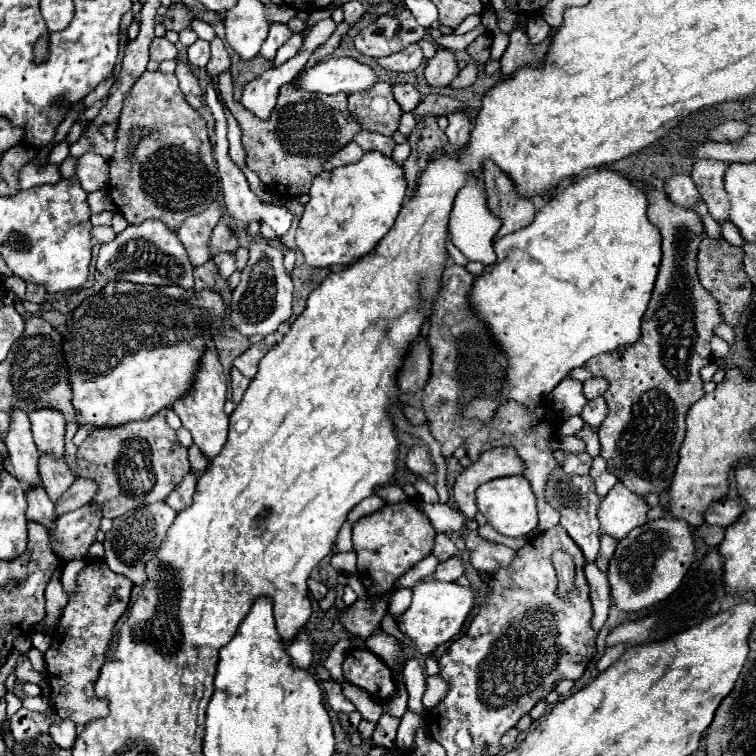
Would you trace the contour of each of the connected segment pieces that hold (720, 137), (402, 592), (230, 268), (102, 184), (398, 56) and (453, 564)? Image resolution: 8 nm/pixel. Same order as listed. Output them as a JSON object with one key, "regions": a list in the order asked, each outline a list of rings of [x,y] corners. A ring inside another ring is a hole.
{"regions":[[[[726,121],[722,125],[716,125],[710,133],[708,139],[710,141],[736,141],[744,135],[748,135],[750,127],[742,125],[742,121]]],[[[398,589],[390,599],[390,613],[394,617],[398,617],[410,605],[410,601],[412,601],[412,591],[410,589]]],[[[218,253],[218,255],[214,257],[214,263],[216,263],[216,267],[218,267],[220,277],[224,277],[224,279],[228,279],[228,277],[236,271],[236,265],[234,265],[234,255],[228,255],[228,253]]],[[[84,153],[76,163],[76,175],[82,189],[92,193],[108,187],[108,161],[96,153]]],[[[414,43],[414,45],[408,45],[406,49],[402,49],[400,53],[394,53],[392,57],[384,57],[384,59],[376,59],[376,63],[386,69],[386,71],[396,71],[396,73],[408,73],[408,71],[414,71],[420,63],[422,63],[422,51],[420,47]]],[[[450,557],[444,563],[440,563],[434,571],[434,577],[438,581],[456,581],[464,573],[464,563],[458,557]]]]}

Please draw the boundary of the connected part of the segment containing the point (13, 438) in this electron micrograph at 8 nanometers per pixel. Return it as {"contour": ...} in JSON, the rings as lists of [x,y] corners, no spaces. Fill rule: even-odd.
{"contour":[[[16,409],[10,413],[10,425],[8,425],[4,443],[6,443],[8,457],[10,457],[10,463],[12,463],[12,469],[18,481],[22,481],[26,487],[38,485],[40,475],[38,475],[36,461],[40,453],[32,441],[30,421],[24,411]]]}

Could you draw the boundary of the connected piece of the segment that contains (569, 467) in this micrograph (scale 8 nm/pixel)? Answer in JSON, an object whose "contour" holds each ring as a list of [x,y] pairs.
{"contour":[[[564,451],[564,461],[562,461],[562,469],[566,473],[572,473],[572,475],[586,475],[588,469],[592,465],[592,457],[584,451],[584,453],[570,453],[570,451]]]}

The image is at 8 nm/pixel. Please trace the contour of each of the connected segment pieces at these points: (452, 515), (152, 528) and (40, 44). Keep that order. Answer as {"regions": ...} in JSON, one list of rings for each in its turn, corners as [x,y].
{"regions":[[[[422,503],[424,513],[430,517],[436,533],[454,533],[464,527],[464,517],[450,505],[442,503]]],[[[152,503],[152,505],[140,505],[122,517],[116,517],[112,521],[112,529],[104,537],[104,549],[106,549],[106,563],[114,573],[126,575],[132,583],[142,585],[146,581],[144,565],[154,555],[156,545],[164,541],[168,527],[176,519],[176,511],[168,503]]],[[[42,35],[36,41],[36,53],[34,53],[34,63],[44,63],[44,59],[48,57],[48,37]]]]}

